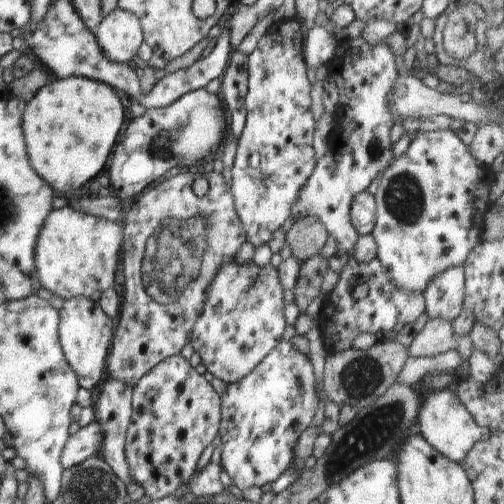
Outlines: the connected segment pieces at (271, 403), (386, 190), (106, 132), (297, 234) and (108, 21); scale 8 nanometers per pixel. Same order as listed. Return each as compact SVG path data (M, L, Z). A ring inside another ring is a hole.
M280 341L268 356L242 380L230 383L221 394L221 421L218 434L222 440L221 467L240 490L272 484L285 470L293 467L294 447L300 435L312 424L320 394L310 359L290 341Z
M439 129L431 132L418 131L415 138L411 140L407 151L397 160L392 160L382 174L377 192L374 194L377 211L375 214L375 225L370 235L374 237L374 242L376 243L375 257L385 268L385 273L389 276L389 279L393 281L399 289L410 291L411 293L423 294L424 289L439 274L442 274L450 267L462 266L466 257L481 240L484 215L491 205L488 199L488 188L494 183L494 180L495 173L486 166L478 165L475 158L471 155L469 147L467 147L451 129Z
M78 76L48 80L26 103L22 115L30 166L56 194L86 188L102 172L128 117L127 108L106 83Z
M315 216L294 221L285 234L285 240L290 244L291 255L301 263L320 254L328 237L326 228Z
M116 7L107 14L98 24L94 36L102 49L102 52L114 62L132 64L132 57L137 54L143 41L143 32L140 19L131 12Z

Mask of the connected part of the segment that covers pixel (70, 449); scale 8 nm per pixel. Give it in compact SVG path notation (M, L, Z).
M92 421L70 435L60 455L63 470L85 464L85 460L101 448L103 432L98 421Z

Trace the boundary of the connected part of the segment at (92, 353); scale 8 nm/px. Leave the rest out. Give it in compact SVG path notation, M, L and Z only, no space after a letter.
M86 297L66 299L58 314L58 336L64 356L76 373L79 386L88 391L92 390L102 380L115 324L106 316L98 302Z

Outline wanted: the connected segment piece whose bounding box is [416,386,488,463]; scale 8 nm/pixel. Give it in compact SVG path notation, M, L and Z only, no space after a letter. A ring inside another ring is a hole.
M451 386L428 391L427 397L422 402L417 414L416 430L432 448L455 463L461 463L474 444L488 436L488 430L474 422L469 410L460 402L455 388Z

